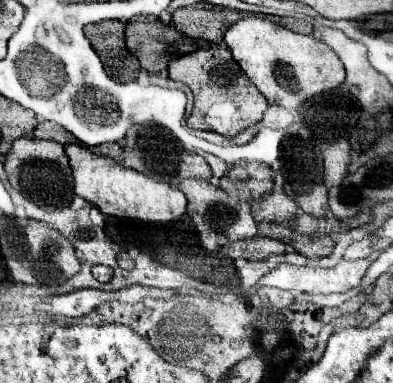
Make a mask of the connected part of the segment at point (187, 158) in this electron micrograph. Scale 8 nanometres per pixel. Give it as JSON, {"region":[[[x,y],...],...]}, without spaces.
{"region":[[[132,125],[124,137],[124,165],[136,169],[150,179],[168,181],[170,185],[180,183],[182,179],[210,179],[212,171],[204,157],[196,153],[188,153],[178,139],[170,135],[164,127],[158,125]]]}

